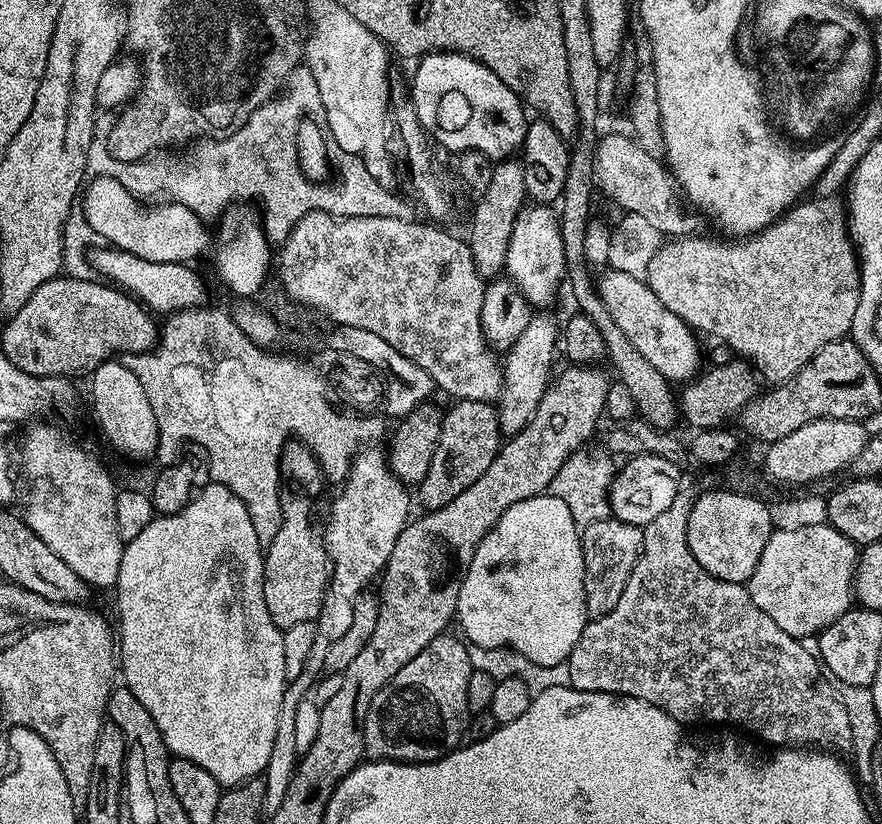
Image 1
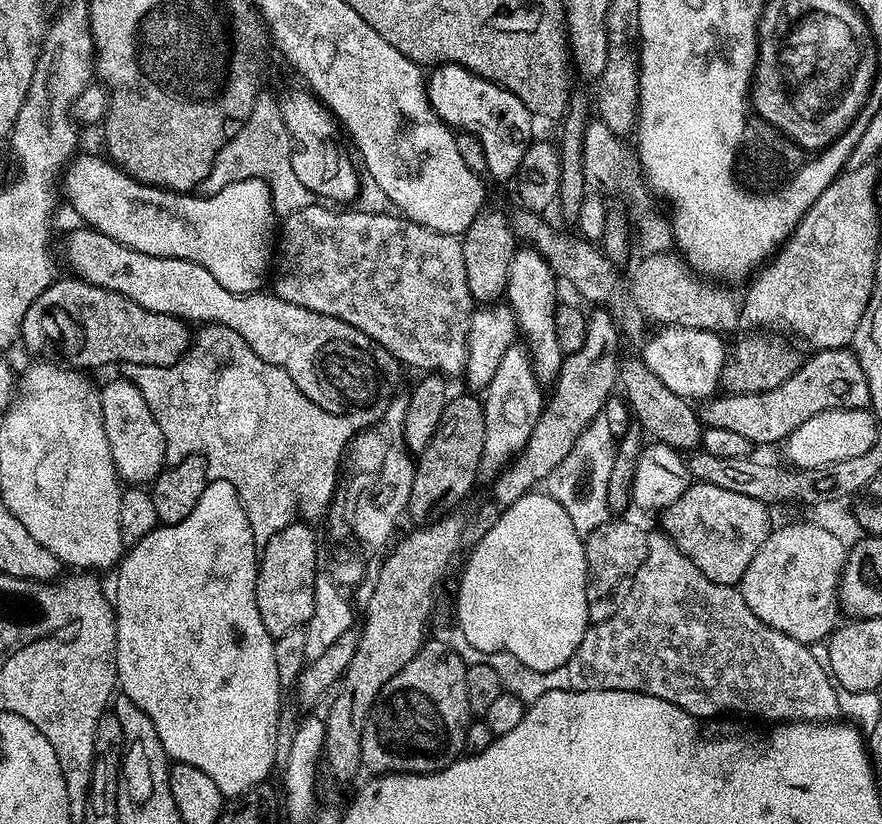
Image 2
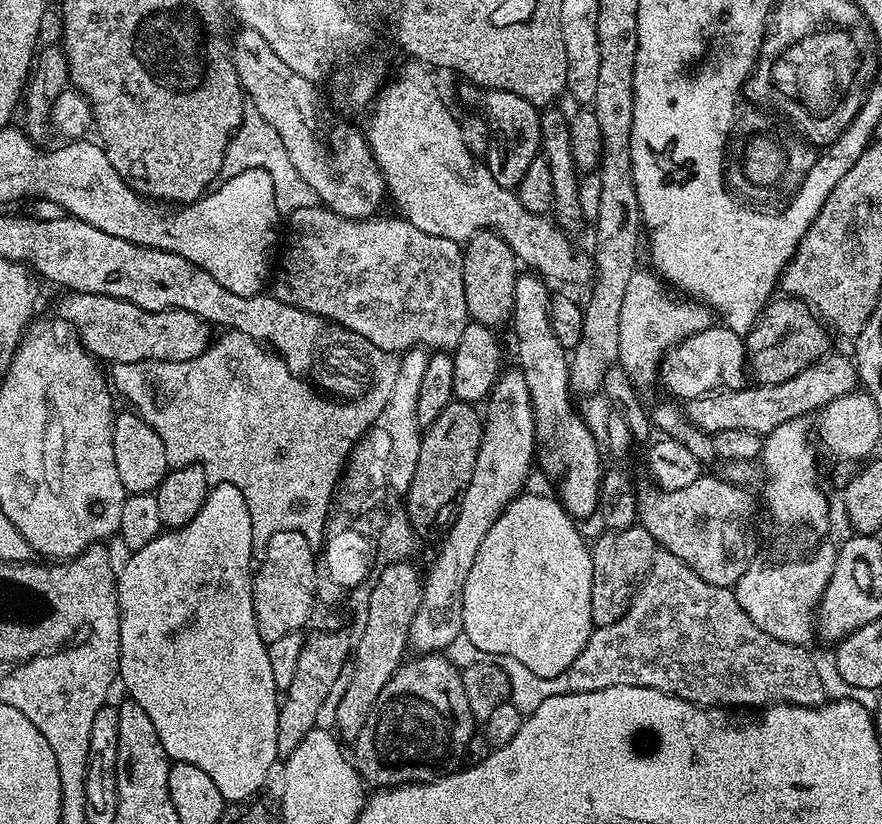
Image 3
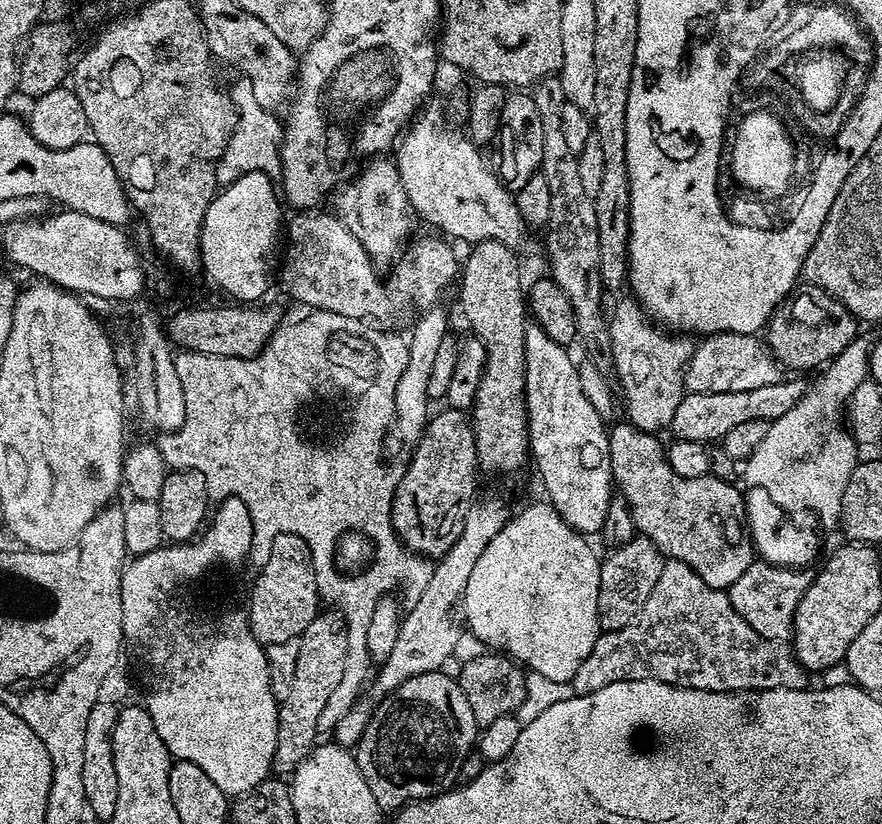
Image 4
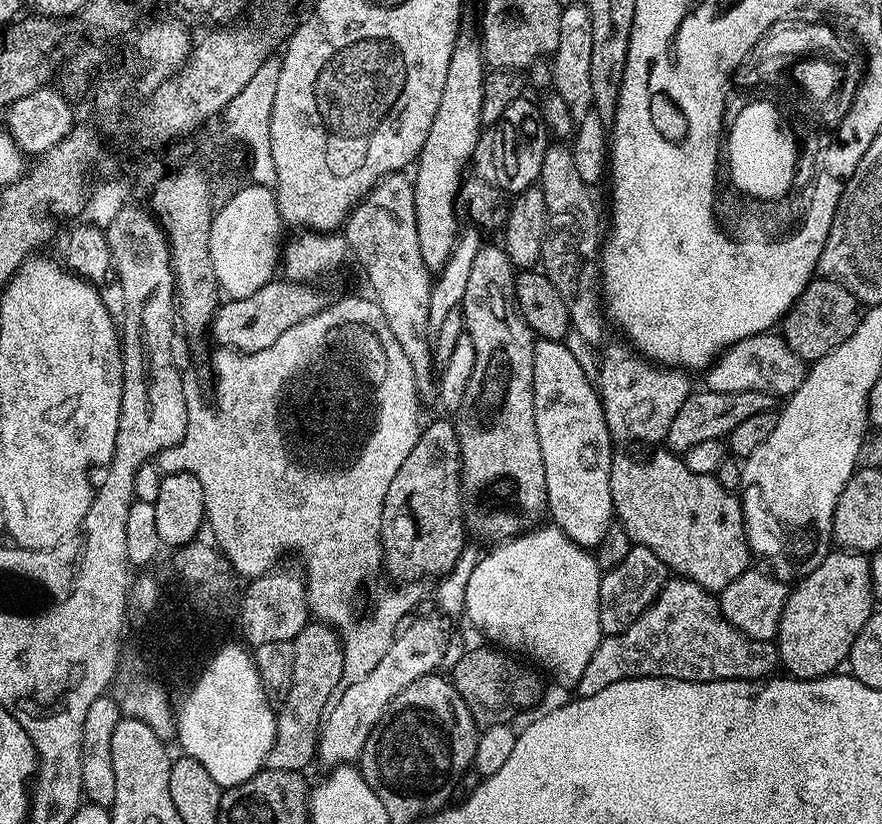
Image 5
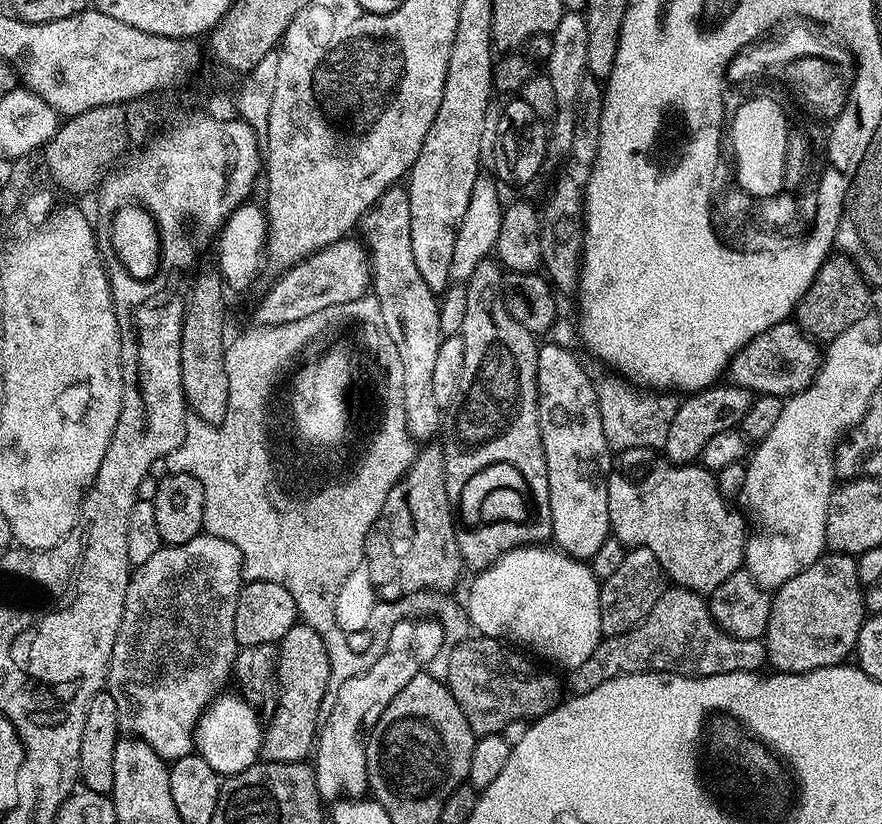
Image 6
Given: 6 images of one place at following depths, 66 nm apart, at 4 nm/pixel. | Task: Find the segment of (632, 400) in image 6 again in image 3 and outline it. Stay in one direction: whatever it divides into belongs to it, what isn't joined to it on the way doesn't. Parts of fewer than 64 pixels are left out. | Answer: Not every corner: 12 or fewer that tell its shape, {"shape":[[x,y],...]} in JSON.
{"shape":[[655,271],[630,278],[618,365],[640,390],[669,348],[713,327],[711,308]]}

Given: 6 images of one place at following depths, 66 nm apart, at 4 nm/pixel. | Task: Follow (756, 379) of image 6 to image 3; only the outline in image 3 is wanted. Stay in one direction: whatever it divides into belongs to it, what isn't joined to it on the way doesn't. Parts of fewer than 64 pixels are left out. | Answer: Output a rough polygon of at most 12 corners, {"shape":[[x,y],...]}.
{"shape":[[727,326],[669,348],[659,377],[677,401],[745,387],[745,337]]}

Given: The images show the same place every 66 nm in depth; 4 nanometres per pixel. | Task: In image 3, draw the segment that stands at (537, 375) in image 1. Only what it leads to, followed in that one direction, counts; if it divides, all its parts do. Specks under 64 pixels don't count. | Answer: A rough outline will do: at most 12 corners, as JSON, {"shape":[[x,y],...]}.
{"shape":[[501,371],[470,482],[423,577],[408,647],[464,631],[482,538],[525,491],[537,451],[526,378]]}

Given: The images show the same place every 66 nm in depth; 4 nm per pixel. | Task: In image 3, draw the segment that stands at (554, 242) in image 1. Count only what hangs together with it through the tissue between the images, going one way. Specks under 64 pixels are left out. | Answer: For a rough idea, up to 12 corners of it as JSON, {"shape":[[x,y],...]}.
{"shape":[[517,275],[510,329],[538,464],[568,515],[600,506],[602,444],[551,328],[549,285]]}

